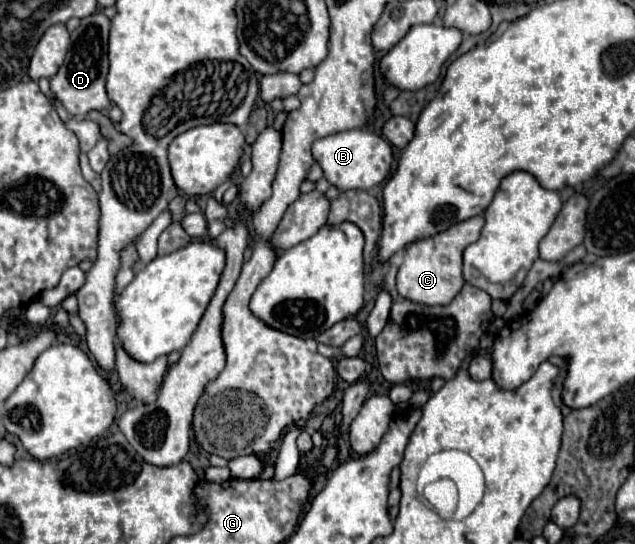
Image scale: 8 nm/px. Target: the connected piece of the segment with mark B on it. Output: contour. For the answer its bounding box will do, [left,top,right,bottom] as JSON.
[312,129,394,191]

